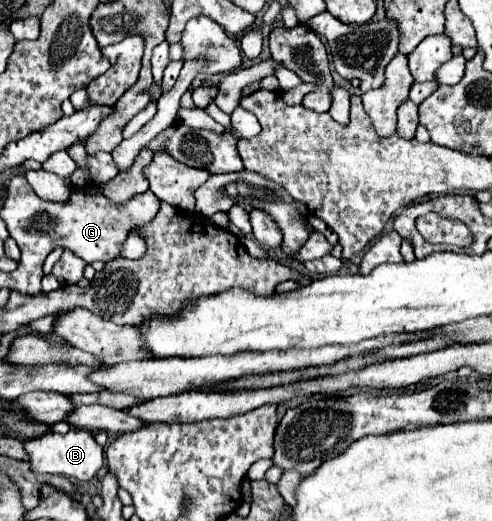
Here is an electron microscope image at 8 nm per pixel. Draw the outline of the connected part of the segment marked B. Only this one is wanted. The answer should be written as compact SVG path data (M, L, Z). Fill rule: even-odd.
M71 429L65 435L49 431L37 439L27 439L25 447L29 451L29 461L35 473L57 473L79 481L89 481L105 465L103 447L99 447L93 439L93 433L85 429Z

